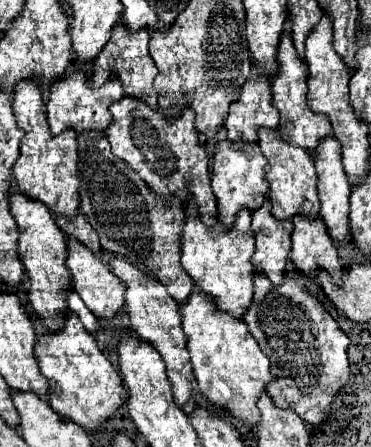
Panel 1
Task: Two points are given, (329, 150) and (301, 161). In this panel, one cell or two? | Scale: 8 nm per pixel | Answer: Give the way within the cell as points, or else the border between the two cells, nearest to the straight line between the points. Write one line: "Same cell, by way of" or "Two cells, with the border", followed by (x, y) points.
Two cells, with the border (314, 157), (315, 168), (318, 176), (316, 187), (320, 198), (319, 217)

